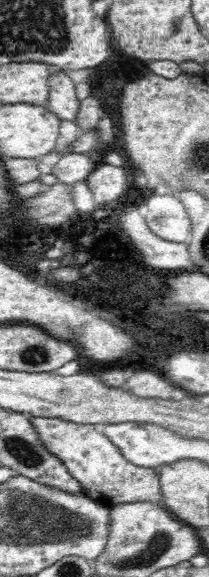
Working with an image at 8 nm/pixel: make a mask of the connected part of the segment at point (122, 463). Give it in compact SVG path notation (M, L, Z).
M32 416L29 422L34 426L41 445L51 455L58 457L58 459L64 462L68 474L74 476L74 479L82 486L84 495L100 502L104 507L110 509L121 503L148 502L150 499L154 499L154 497L160 499L160 496L163 499L160 474L156 473L156 467L140 467L139 465L134 465L129 459L125 458L124 452L112 442L112 439L102 430L101 426L90 423L66 422L62 418L35 416Z

